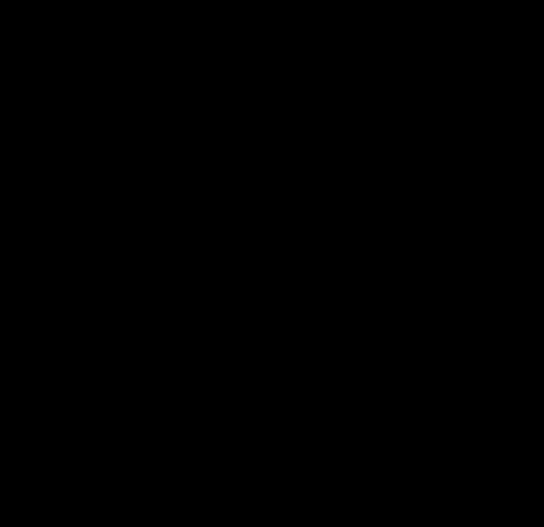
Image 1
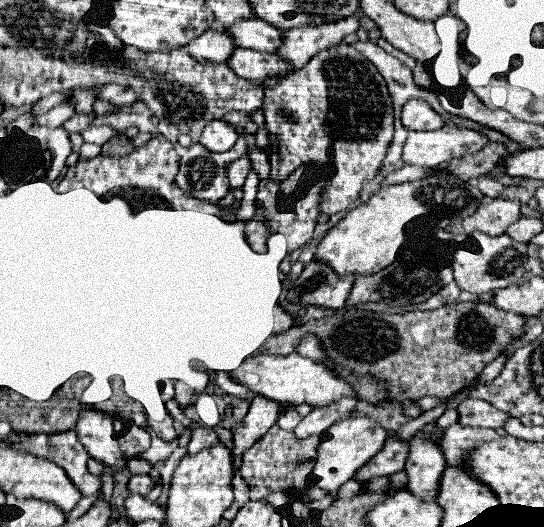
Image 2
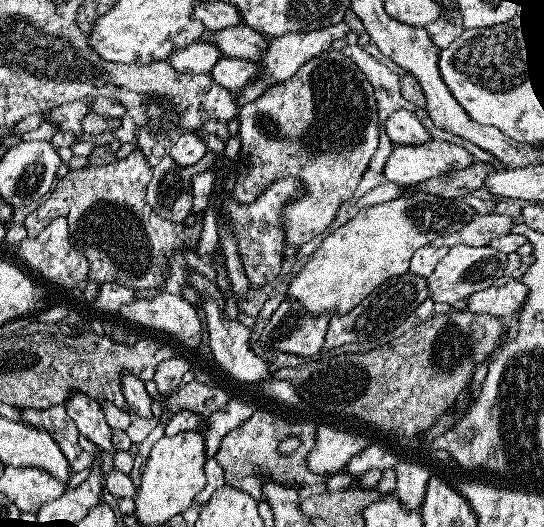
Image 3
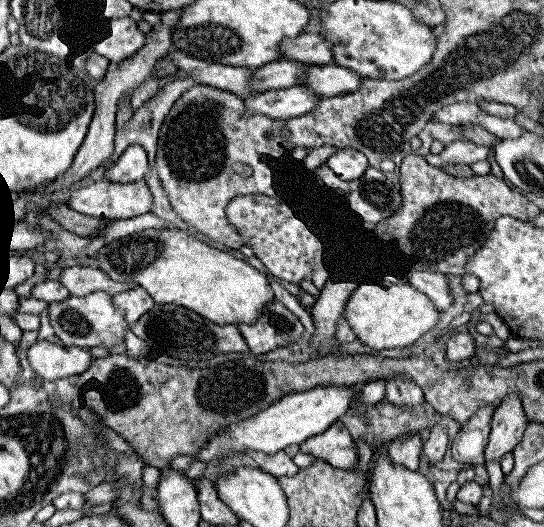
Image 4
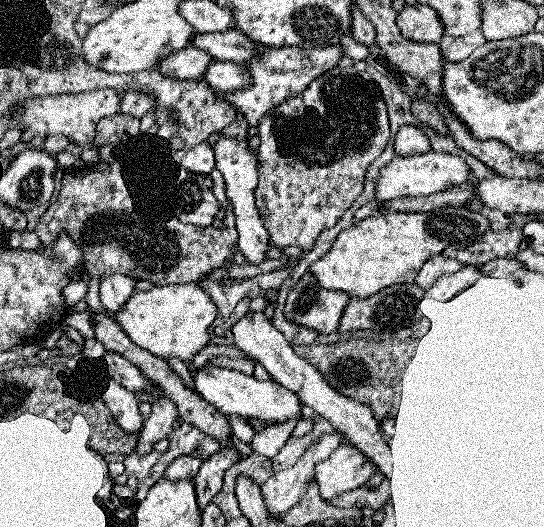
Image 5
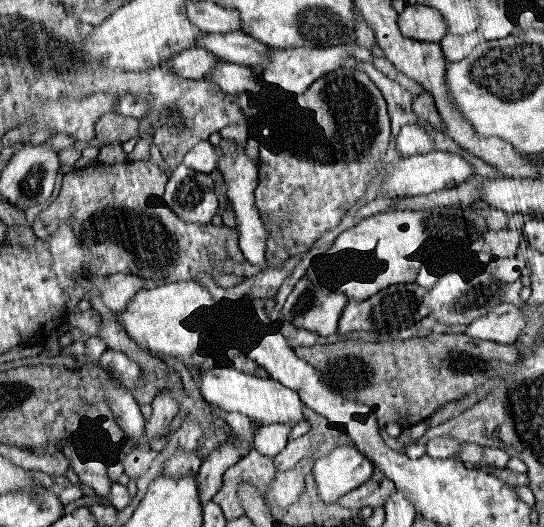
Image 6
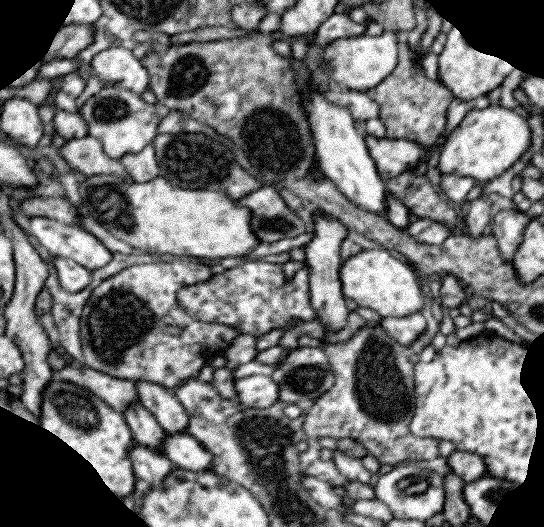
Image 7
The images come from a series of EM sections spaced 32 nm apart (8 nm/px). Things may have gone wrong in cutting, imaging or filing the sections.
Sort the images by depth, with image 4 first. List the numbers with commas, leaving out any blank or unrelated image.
4, 7, 2, 3, 6, 5

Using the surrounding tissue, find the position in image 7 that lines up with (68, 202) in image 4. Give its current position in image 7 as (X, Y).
(26, 219)

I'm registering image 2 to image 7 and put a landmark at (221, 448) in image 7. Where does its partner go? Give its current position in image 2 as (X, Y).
(199, 71)

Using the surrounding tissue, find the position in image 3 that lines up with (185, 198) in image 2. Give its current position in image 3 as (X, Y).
(153, 214)

